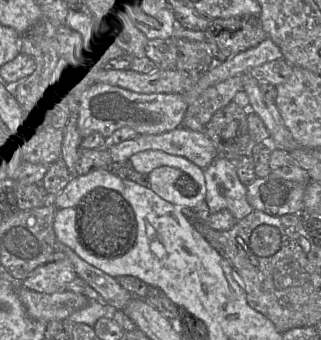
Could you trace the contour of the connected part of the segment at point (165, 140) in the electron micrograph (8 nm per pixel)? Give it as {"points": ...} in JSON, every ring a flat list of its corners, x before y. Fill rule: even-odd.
{"points":[[183,126,161,134,139,135,135,139,125,140,107,149,113,162,128,161,132,155,141,151,160,150,171,155,185,157,201,169,207,168,219,156,216,146,204,131,192,131]]}

